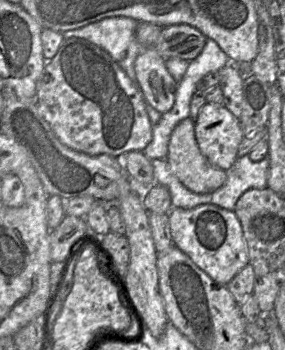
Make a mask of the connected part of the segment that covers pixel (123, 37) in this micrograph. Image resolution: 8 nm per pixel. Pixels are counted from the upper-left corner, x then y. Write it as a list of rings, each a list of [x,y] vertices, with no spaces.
[[[109,17],[81,28],[67,30],[64,38],[85,39],[105,50],[128,77],[136,82],[134,62],[144,49],[135,37],[139,22],[128,17]]]

